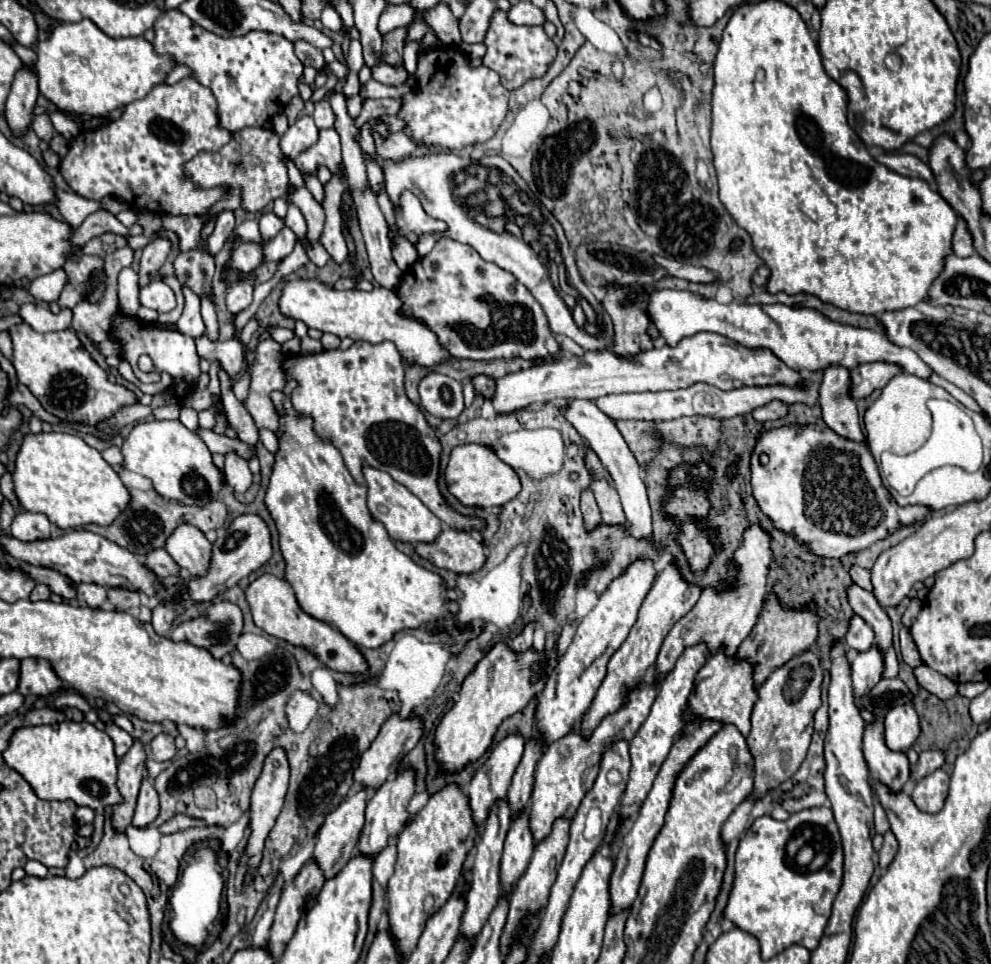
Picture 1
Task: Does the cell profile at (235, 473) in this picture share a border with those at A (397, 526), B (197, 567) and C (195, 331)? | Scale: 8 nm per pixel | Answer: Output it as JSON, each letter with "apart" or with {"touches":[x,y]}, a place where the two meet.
{"A":"apart","B":"apart","C":"apart"}

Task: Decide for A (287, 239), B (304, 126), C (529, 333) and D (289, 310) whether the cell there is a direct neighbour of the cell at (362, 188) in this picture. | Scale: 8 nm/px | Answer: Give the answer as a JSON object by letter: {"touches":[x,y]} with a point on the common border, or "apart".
{"A":"apart","B":"apart","C":{"touches":[398,281]},"D":{"touches":[386,287]}}

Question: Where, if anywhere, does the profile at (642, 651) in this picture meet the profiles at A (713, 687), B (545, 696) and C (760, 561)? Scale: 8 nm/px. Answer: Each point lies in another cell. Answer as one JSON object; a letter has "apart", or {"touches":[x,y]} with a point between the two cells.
{"A":"apart","B":{"touches":[618,648]},"C":{"touches":[673,626]}}

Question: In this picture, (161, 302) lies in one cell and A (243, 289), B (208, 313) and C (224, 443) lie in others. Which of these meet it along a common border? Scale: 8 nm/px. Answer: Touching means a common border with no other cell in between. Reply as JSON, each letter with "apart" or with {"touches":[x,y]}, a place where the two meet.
{"A":"apart","B":"apart","C":"apart"}

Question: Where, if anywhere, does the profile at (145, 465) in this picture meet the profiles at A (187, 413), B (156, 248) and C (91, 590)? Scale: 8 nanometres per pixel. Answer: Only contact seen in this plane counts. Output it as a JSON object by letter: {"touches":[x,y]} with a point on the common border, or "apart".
{"A":{"touches":[186,426]},"B":"apart","C":"apart"}

